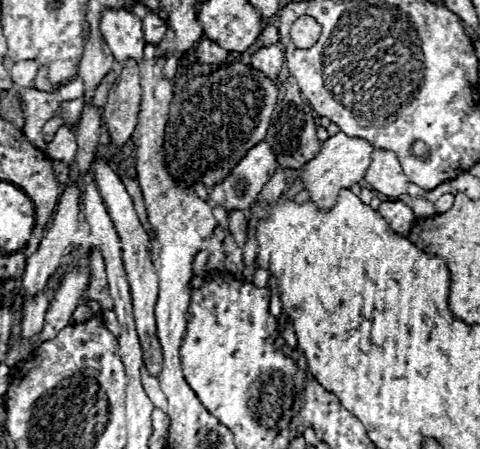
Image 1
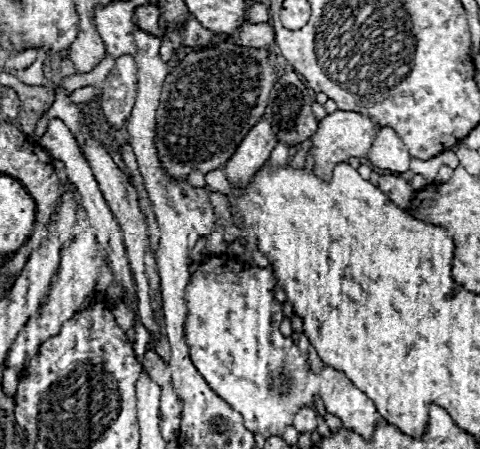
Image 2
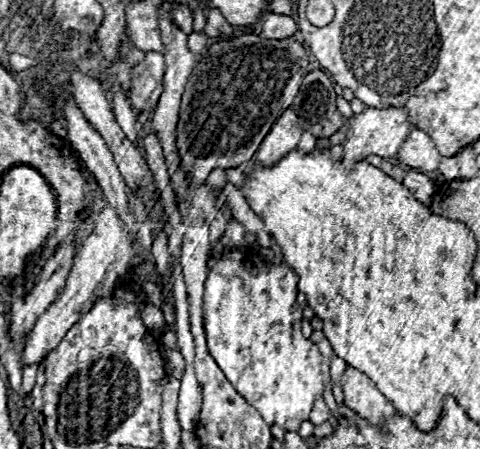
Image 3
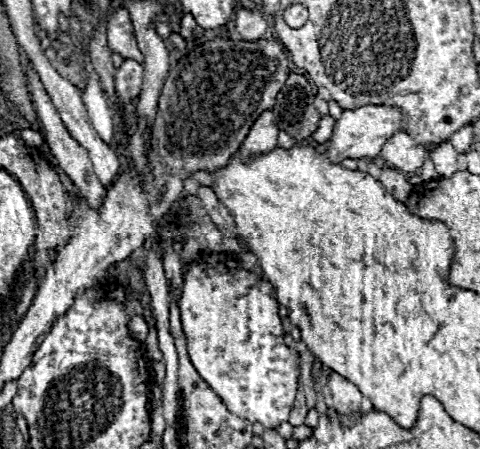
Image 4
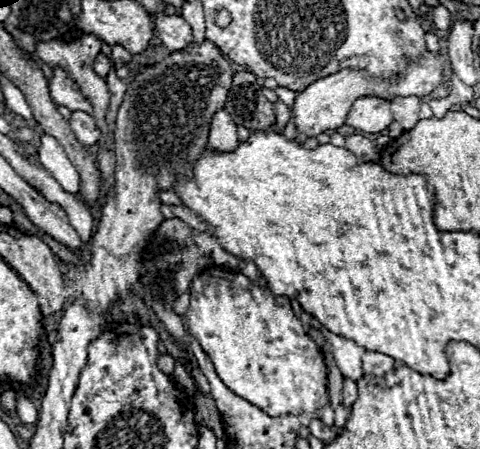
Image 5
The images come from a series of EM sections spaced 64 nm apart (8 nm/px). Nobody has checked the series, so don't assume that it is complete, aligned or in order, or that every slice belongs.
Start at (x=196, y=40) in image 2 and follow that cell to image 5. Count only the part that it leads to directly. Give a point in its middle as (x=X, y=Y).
(x=121, y=58)

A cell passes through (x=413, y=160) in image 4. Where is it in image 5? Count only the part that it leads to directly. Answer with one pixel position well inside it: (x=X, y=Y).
(x=369, y=115)

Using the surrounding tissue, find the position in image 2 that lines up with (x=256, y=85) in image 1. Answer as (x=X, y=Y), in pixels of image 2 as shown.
(x=249, y=67)

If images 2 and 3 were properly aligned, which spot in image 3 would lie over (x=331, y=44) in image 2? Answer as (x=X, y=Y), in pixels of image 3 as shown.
(x=356, y=41)

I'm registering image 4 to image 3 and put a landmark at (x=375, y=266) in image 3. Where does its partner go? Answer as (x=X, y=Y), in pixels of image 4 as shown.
(x=354, y=268)

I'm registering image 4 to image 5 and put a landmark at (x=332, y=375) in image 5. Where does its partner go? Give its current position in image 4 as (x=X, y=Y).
(x=298, y=390)

